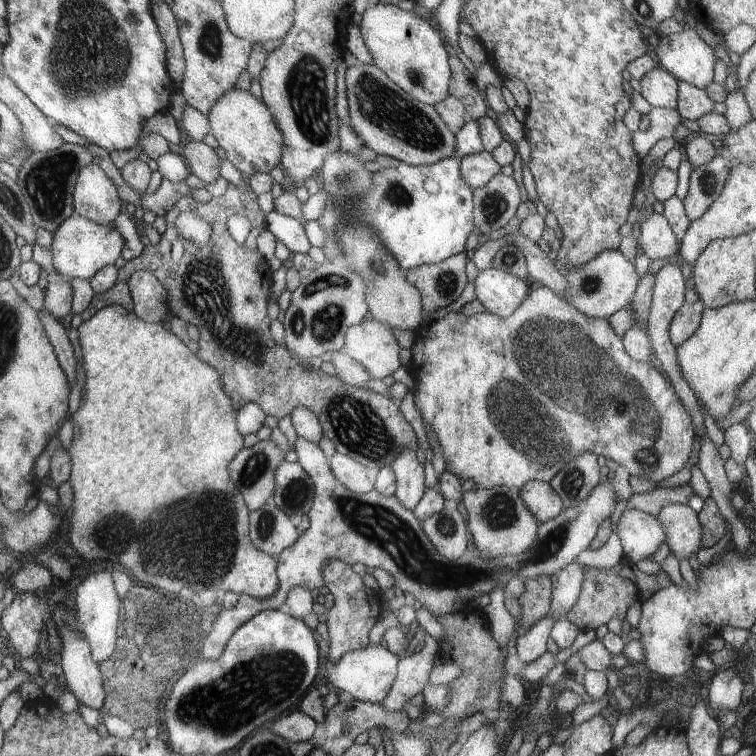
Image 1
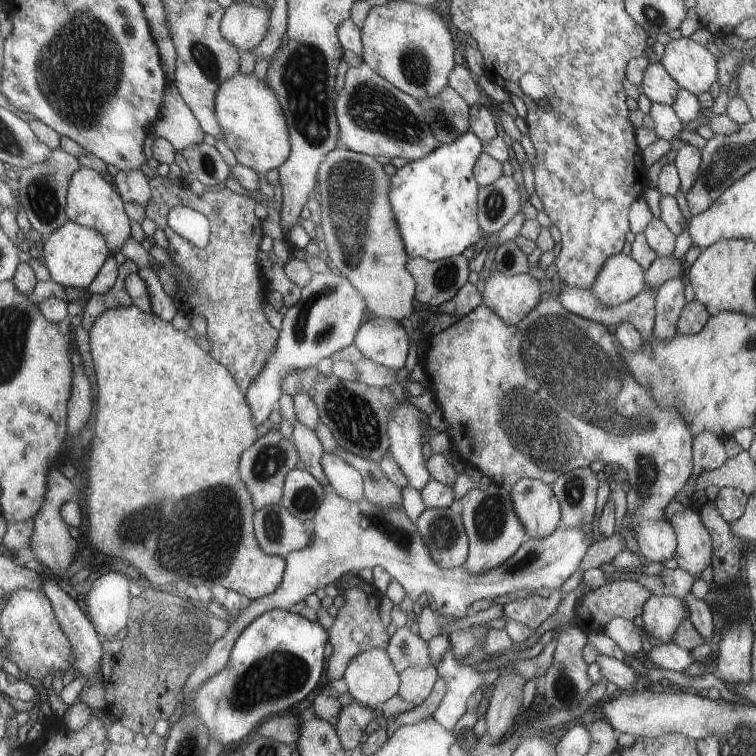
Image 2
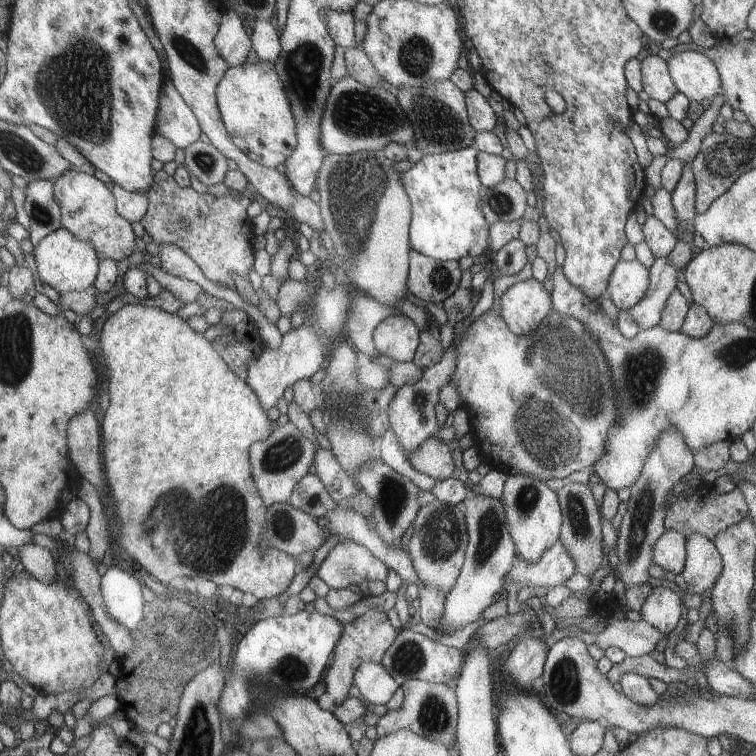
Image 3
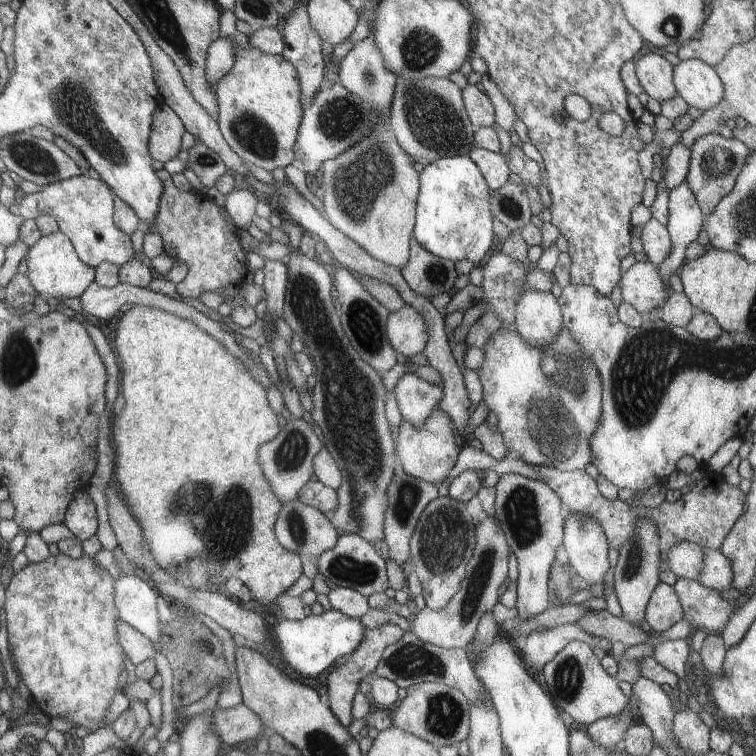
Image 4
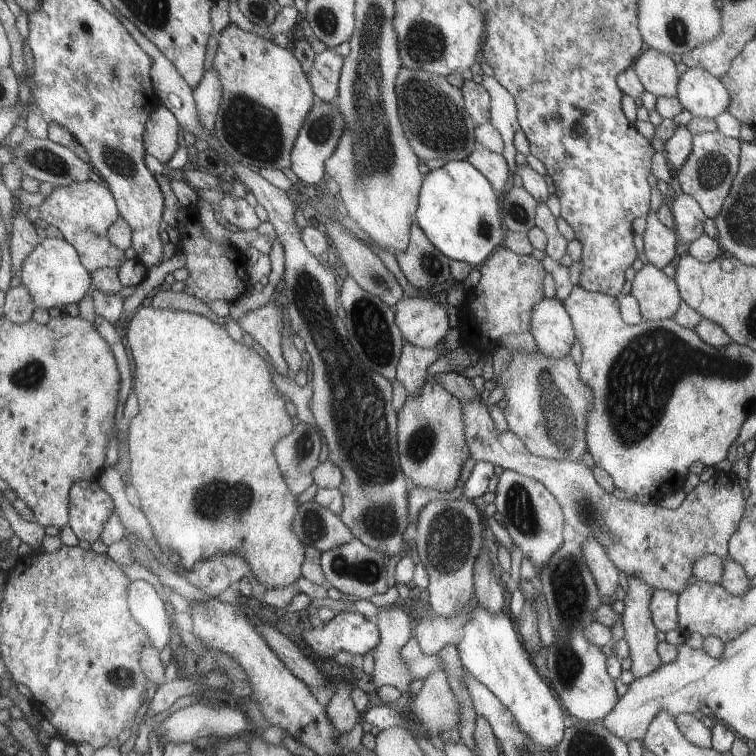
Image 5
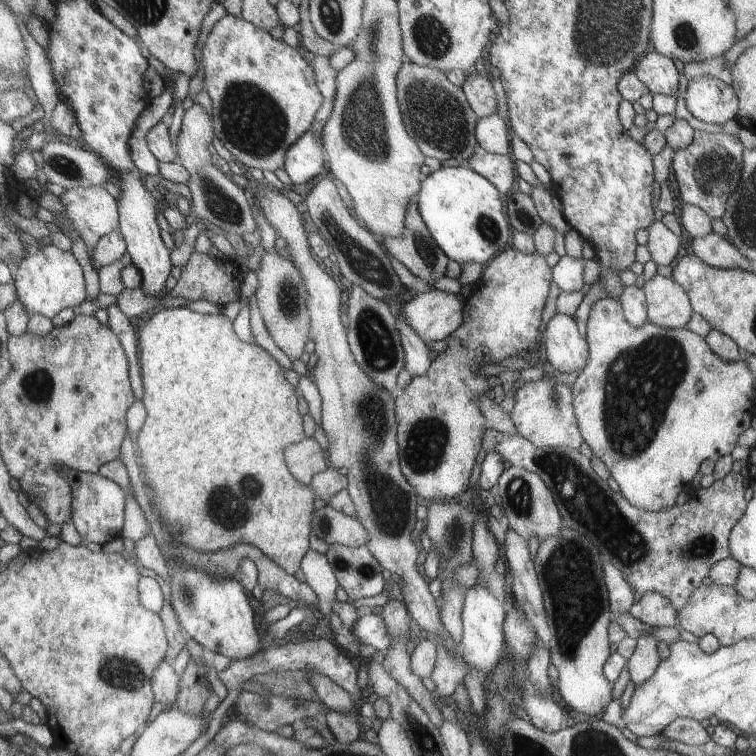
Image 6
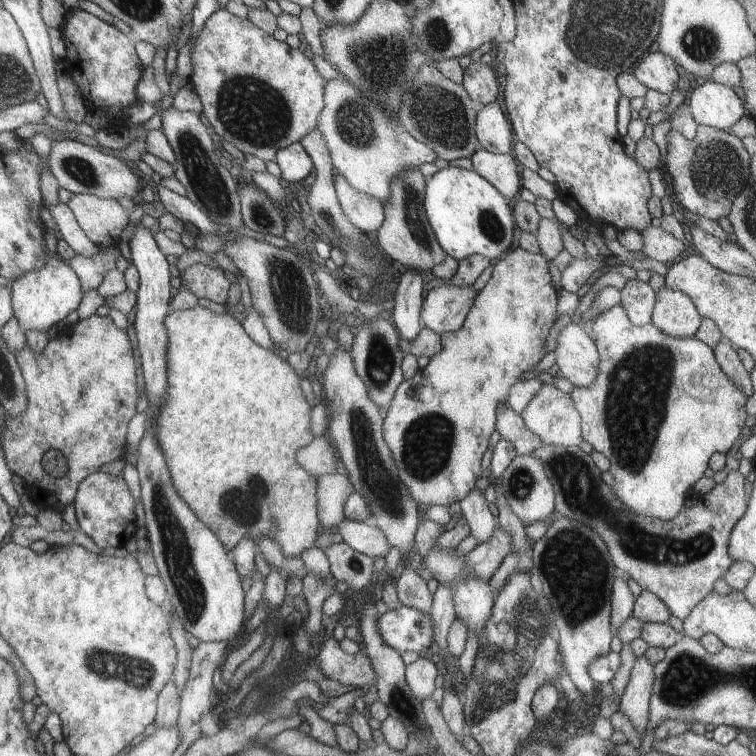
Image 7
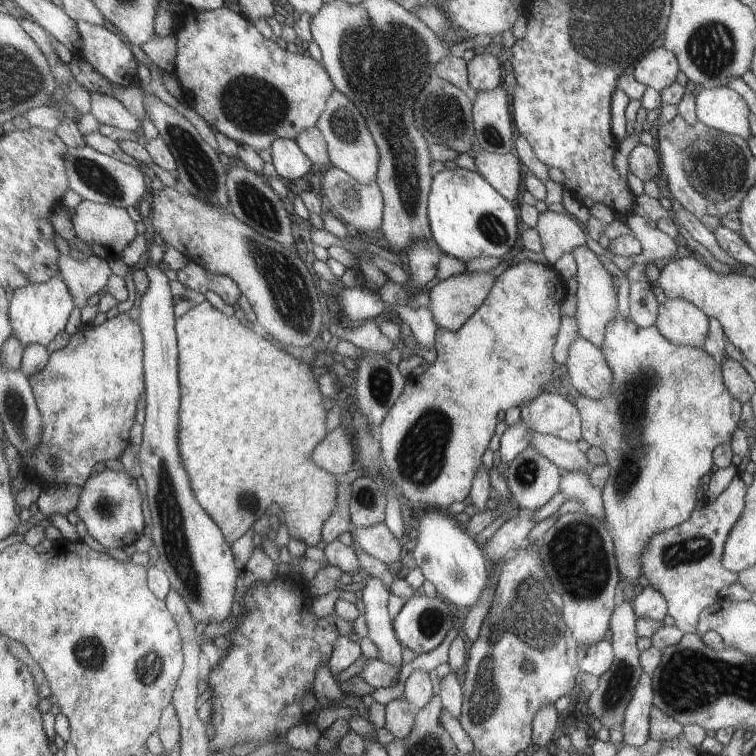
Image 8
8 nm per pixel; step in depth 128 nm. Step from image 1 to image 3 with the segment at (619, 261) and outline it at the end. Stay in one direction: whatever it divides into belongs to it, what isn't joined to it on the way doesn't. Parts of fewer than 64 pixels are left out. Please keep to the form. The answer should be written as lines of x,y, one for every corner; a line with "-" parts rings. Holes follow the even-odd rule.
638,259
632,261
620,260
610,276
610,300
619,309
634,308
644,296
650,286
650,272

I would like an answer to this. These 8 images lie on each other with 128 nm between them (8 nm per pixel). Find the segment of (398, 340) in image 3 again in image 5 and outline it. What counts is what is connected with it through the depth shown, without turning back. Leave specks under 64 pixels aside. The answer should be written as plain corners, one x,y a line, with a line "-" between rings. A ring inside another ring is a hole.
405,294
393,306
396,326
405,342
424,349
433,349
450,330
448,311
442,301

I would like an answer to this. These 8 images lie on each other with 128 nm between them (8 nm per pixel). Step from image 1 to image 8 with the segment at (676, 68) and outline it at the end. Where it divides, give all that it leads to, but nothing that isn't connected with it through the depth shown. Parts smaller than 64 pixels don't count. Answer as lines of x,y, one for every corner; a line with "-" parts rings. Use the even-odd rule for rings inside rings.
730,87
702,89
696,95
697,120
722,132
750,140
750,109
746,100

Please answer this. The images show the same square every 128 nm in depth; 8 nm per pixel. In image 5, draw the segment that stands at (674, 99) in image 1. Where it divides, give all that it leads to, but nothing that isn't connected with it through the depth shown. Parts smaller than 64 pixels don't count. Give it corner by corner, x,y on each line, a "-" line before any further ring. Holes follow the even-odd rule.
649,49
638,57
634,70
644,89
657,97
676,97
678,70
665,52

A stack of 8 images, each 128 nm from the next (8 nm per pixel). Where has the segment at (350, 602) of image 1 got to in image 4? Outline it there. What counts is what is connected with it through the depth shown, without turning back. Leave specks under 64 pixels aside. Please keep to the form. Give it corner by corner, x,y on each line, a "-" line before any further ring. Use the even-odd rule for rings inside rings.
388,622
382,624
378,628
366,629
366,636
362,638
362,644
348,654
348,661
346,664
341,664
335,670
332,670
328,676
328,693
330,700
330,708
333,709
334,716
338,717
343,725
348,727
353,722
353,699
359,691
358,684
360,680
366,679
368,675
378,667
381,659
384,658
385,650
395,642
402,638
404,632
402,628

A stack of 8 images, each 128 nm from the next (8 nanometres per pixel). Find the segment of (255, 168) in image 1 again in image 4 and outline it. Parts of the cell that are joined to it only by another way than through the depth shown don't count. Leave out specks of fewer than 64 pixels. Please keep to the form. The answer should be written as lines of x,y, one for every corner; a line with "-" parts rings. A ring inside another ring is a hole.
252,44
248,49
236,45
236,52
239,56
234,66
217,84
219,116
216,121
224,140
243,161
264,170
272,171
274,168
295,164
294,142
298,126
301,126
300,120
303,120
300,104
301,77
298,76
297,68
294,68
294,64
286,60
283,54
260,53
260,50
254,48

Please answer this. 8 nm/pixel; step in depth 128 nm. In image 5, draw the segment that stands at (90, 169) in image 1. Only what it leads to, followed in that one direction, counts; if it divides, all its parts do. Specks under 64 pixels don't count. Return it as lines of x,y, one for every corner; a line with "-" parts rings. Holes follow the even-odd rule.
91,179
86,182
72,182
67,187
56,187
39,206
42,219
64,232
66,240
77,248
82,264
91,273
101,268
119,269
126,262
124,252
110,242
109,228
121,215
116,208
116,197
112,193
106,186

